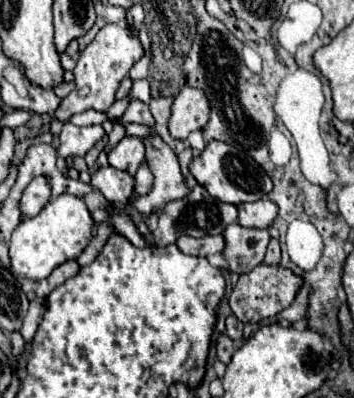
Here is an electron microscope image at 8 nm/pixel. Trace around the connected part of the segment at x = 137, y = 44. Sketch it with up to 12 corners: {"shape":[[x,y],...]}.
{"shape":[[103,26],[73,70],[53,118],[105,112],[143,58],[141,40]]}

